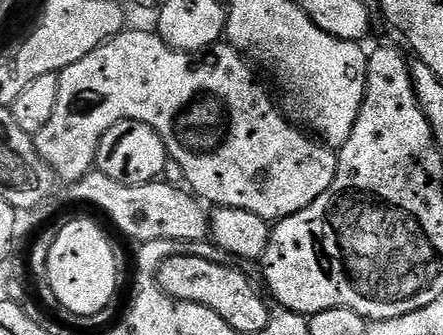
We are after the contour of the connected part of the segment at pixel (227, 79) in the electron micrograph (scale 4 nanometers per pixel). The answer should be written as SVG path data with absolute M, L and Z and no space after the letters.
M126 28L121 33L116 34L110 42L105 42L99 48L95 48L95 52L87 52L87 56L83 56L83 60L71 64L71 68L61 71L59 75L59 101L55 104L55 112L51 115L50 122L44 126L43 132L35 135L37 151L62 183L72 184L78 182L94 169L99 140L103 140L107 128L111 128L120 122L142 122L151 128L155 128L155 132L159 132L171 161L183 167L185 186L198 199L204 200L206 203L214 202L212 205L217 208L230 206L236 210L255 212L255 216L264 218L270 224L287 216L295 216L295 212L303 212L303 208L315 204L315 200L319 200L319 196L323 196L323 192L327 192L327 188L331 188L331 184L337 175L337 154L324 142L310 137L302 127L290 122L279 109L274 95L272 98L257 83L257 78L253 75L252 69L254 70L254 67L246 61L242 54L228 44L218 44L212 50L199 54L185 54L182 50L176 50L167 45L152 29L132 30L132 28Z

